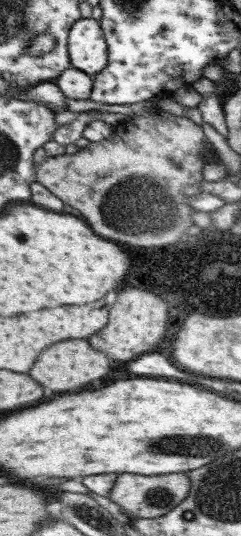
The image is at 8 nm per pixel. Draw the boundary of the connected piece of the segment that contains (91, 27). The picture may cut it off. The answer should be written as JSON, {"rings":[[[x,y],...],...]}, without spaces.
{"rings":[[[80,18],[72,23],[67,35],[69,65],[84,74],[94,76],[108,62],[108,49],[98,21]]]}

